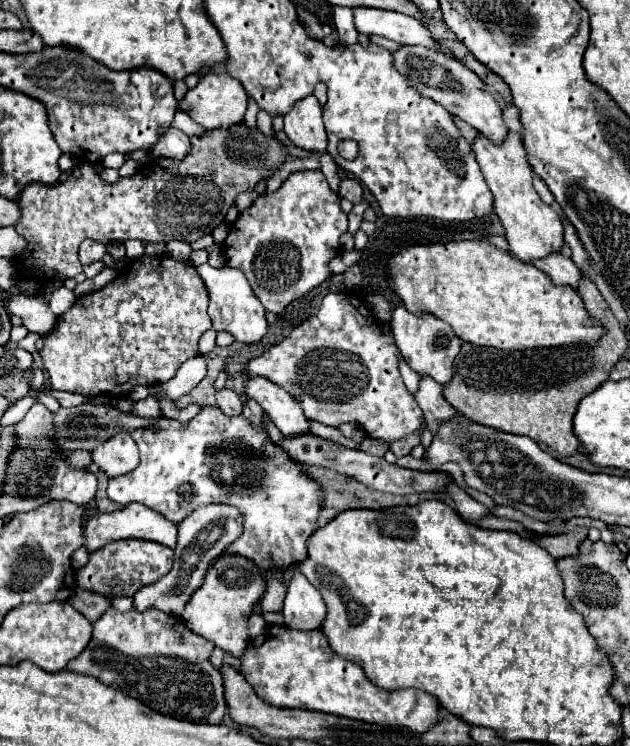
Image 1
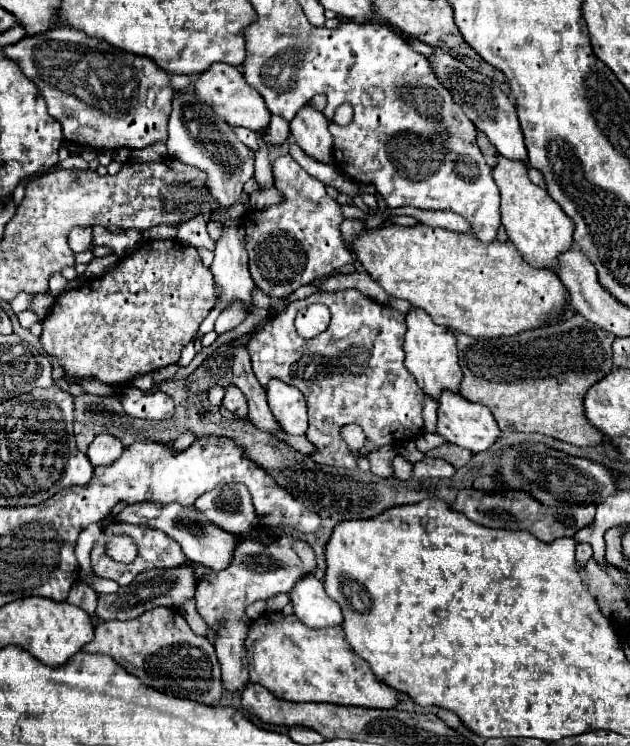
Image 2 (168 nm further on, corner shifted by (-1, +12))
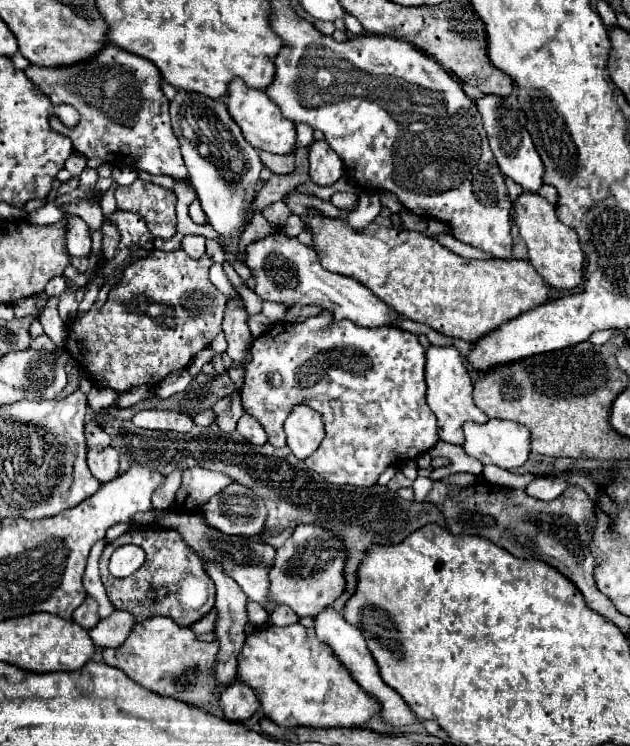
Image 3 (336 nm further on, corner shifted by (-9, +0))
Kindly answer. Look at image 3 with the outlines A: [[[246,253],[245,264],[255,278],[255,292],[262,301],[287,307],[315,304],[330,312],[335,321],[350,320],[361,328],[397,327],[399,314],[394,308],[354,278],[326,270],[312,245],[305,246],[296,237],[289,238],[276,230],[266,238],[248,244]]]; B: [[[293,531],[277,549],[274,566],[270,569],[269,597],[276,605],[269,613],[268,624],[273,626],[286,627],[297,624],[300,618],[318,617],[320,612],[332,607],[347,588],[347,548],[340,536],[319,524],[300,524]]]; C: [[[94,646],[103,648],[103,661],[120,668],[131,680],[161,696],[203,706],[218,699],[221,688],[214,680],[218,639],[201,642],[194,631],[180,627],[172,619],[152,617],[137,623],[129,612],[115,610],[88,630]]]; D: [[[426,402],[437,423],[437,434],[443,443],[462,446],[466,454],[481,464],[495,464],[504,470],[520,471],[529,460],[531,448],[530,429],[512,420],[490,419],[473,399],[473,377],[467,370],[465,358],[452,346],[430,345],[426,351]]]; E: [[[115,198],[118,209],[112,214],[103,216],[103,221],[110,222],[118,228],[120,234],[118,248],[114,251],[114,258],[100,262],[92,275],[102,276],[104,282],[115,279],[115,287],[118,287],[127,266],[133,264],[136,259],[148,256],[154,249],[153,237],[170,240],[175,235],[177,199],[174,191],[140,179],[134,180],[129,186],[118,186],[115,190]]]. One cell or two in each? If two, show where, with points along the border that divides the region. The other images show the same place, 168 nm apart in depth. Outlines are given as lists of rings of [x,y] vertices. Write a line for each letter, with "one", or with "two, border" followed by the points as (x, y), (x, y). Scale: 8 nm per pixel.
A: one
B: two, border (276, 604), (288, 605), (300, 617)
C: two, border (137, 624), (119, 646), (104, 649)
D: two, border (490, 419), (484, 423), (466, 422), (462, 426), (464, 438), (462, 446)
E: two, border (117, 210), (137, 212), (145, 220), (146, 227), (153, 236)

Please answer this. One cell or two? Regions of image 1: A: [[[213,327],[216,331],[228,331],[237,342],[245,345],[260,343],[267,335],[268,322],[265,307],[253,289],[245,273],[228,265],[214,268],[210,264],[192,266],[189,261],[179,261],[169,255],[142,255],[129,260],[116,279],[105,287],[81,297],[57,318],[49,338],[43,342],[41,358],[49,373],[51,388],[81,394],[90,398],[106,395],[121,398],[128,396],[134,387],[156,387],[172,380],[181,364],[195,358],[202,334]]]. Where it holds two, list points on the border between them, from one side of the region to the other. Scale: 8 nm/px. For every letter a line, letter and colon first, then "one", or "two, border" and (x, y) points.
A: two, border (196, 267), (197, 274), (208, 291), (207, 313), (212, 326)

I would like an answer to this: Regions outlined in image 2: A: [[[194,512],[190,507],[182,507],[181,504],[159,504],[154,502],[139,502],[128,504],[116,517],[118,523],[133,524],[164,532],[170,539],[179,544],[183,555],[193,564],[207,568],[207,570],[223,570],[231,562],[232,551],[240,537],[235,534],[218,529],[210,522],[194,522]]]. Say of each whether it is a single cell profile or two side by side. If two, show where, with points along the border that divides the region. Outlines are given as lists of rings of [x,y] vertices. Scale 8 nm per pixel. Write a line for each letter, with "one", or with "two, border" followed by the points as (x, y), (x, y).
A: one

